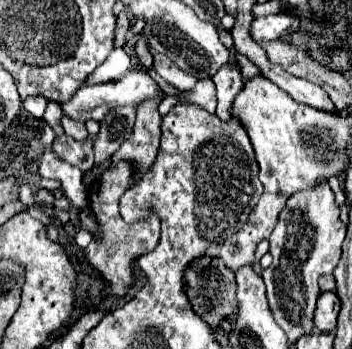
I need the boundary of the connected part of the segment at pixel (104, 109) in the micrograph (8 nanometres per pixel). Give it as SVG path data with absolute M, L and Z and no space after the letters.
M139 68L139 70L131 70L127 76L119 78L119 80L113 80L113 82L107 82L107 84L97 84L97 86L81 86L77 90L77 94L61 104L63 112L67 116L71 116L73 120L79 120L79 122L85 122L89 118L93 120L103 120L113 108L119 108L119 106L139 106L141 102L147 102L147 100L163 100L165 98L165 92L161 90L159 82L145 70L145 68Z

